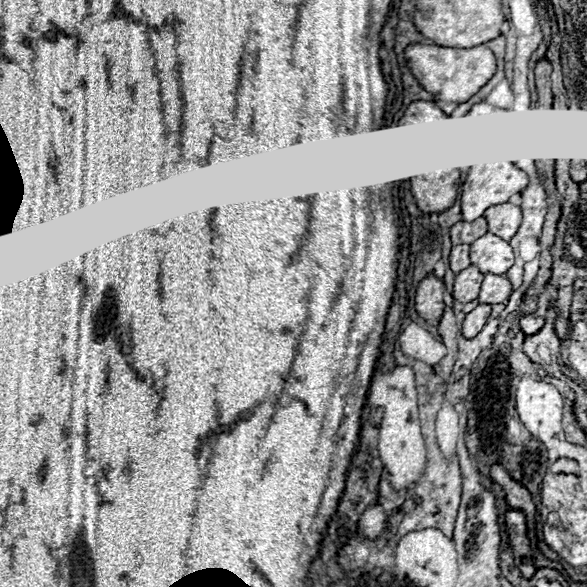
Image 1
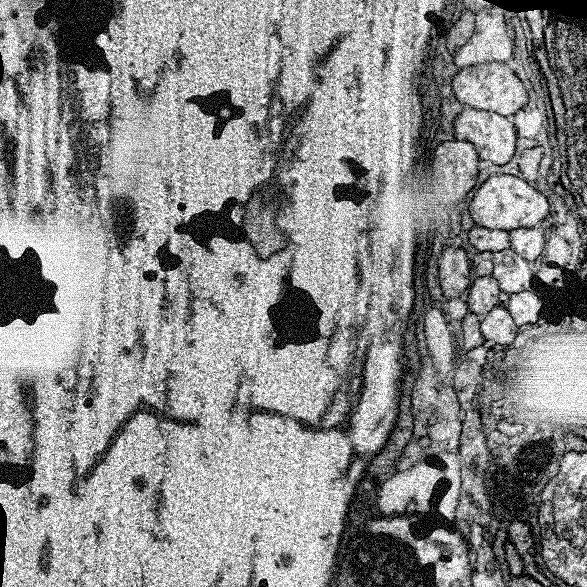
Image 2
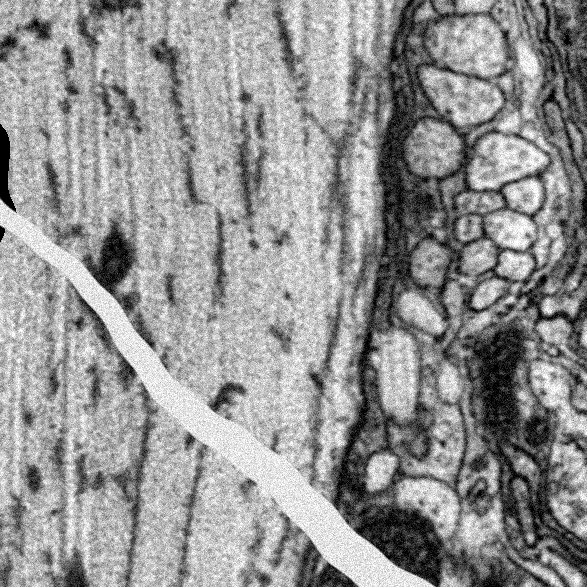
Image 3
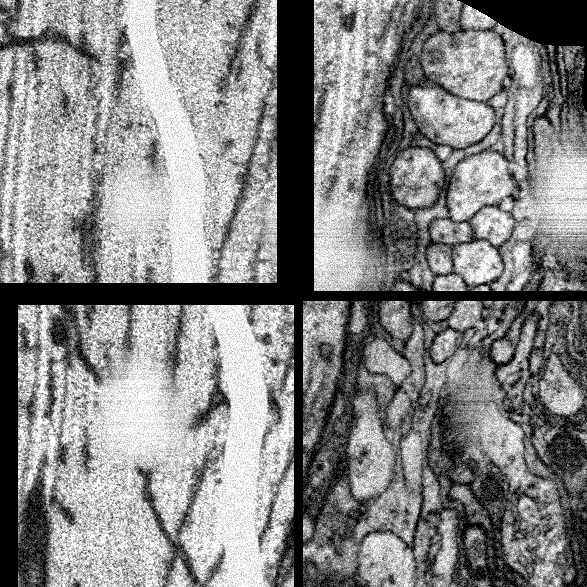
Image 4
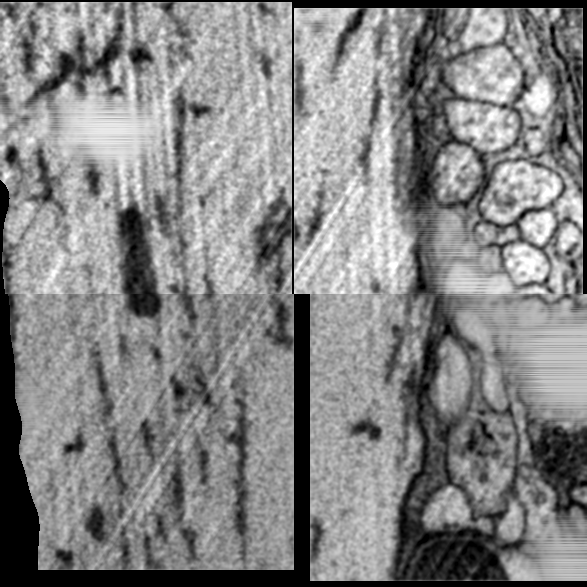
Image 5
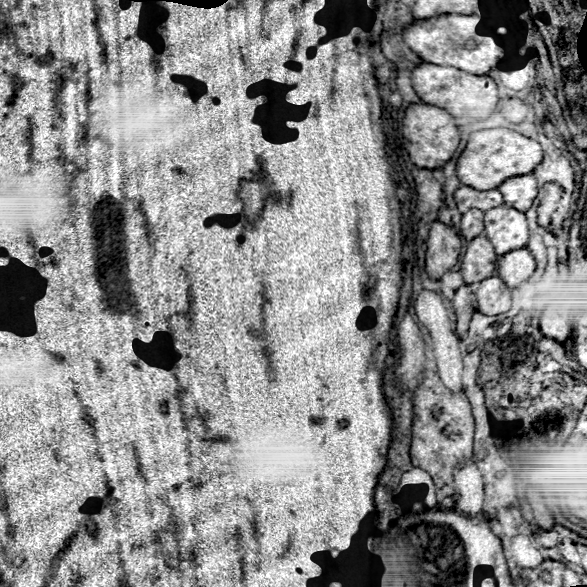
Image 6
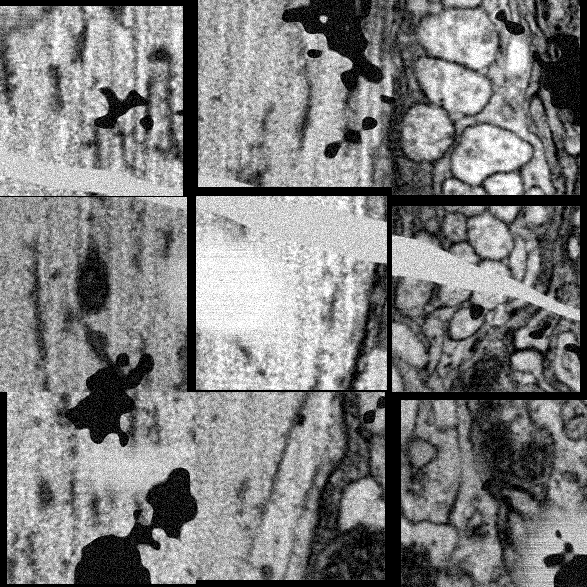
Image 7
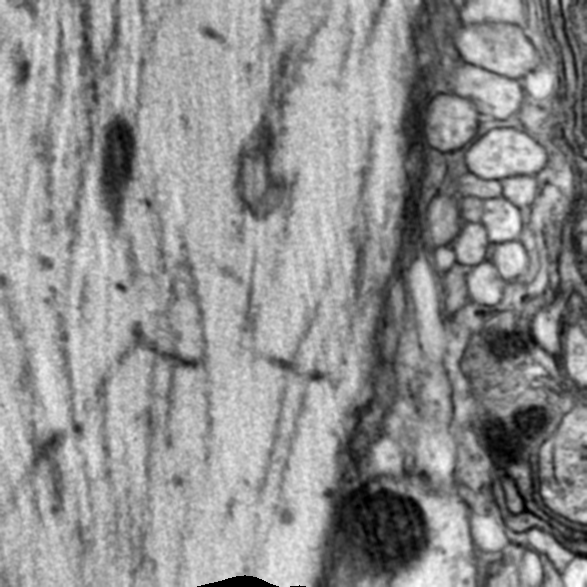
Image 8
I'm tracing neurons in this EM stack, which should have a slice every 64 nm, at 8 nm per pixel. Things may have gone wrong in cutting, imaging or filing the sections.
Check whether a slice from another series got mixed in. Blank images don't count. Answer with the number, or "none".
none

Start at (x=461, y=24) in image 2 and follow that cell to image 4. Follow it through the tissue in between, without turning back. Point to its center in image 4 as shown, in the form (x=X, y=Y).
(x=448, y=8)

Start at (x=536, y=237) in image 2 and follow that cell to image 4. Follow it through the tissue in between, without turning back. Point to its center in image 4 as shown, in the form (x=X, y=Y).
(x=496, y=226)

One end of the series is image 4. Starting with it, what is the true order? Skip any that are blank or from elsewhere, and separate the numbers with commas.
4, 1, 3, 7, 5, 6, 8, 2

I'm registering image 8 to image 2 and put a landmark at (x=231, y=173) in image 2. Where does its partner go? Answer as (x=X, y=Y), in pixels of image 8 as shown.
(x=223, y=121)

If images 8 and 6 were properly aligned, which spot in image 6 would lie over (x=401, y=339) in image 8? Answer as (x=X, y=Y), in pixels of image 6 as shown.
(x=419, y=366)

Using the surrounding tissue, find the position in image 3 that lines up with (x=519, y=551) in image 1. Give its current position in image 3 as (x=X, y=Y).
(x=522, y=518)

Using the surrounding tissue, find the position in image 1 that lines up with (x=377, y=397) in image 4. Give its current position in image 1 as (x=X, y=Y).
(x=409, y=385)

